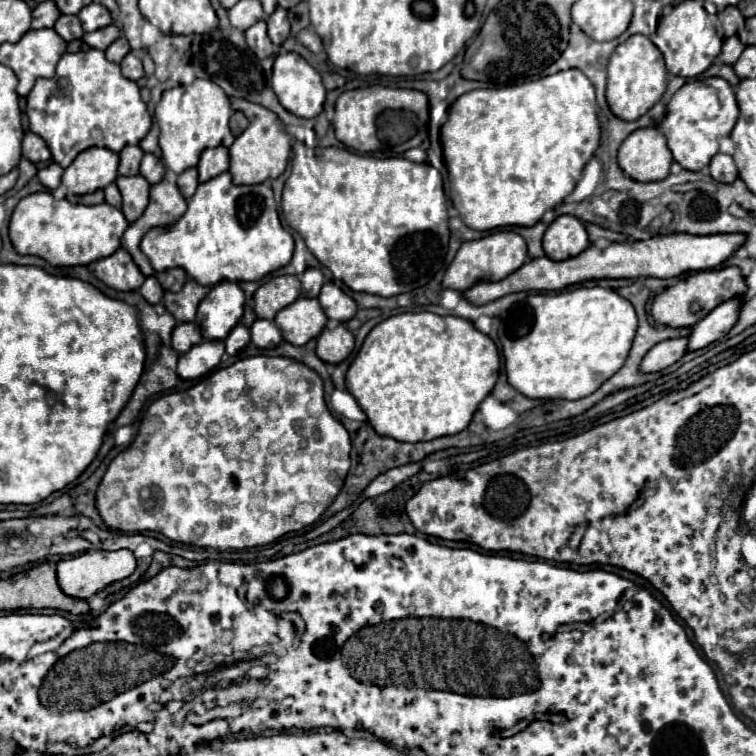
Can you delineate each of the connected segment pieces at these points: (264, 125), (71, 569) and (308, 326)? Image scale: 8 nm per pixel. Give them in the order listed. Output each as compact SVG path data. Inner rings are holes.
M232 99L232 107L234 110L246 113L250 121L248 129L230 147L230 173L234 177L234 183L256 185L256 183L264 183L266 179L276 179L278 175L282 175L292 151L292 137L286 131L284 123L270 109L250 103L246 99Z
M102 549L100 551L86 551L86 553L80 553L76 557L62 559L56 565L60 589L66 595L78 597L78 599L88 599L90 595L98 593L106 585L132 575L134 569L136 569L136 557L128 549L118 549L118 551L102 551Z
M306 297L296 299L274 317L274 323L282 331L282 337L292 345L306 345L310 339L318 337L326 327L326 321L328 319L318 299Z

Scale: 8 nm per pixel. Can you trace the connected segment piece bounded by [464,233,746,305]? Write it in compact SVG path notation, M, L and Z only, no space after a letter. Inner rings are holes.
M670 233L670 235L654 235L646 241L632 241L632 243L610 243L608 247L600 249L596 245L590 245L582 255L576 255L574 259L564 261L552 261L548 257L530 259L524 263L518 271L508 275L502 281L496 283L478 283L464 295L474 305L490 303L498 297L504 297L508 293L516 291L560 291L568 285L576 285L590 279L638 279L638 277L678 277L688 271L704 271L714 269L720 263L724 263L738 247L742 247L746 241L746 235L742 233L722 233L722 235L686 235L686 233Z

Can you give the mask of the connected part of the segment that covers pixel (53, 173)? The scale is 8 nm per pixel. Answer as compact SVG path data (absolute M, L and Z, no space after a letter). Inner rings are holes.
M48 163L44 165L40 171L38 171L38 179L42 181L44 187L48 187L50 191L54 191L58 185L60 185L60 177L62 177L64 169L58 165L58 163Z

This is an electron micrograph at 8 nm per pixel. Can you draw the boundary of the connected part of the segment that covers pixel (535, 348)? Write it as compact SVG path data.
M576 287L560 293L536 293L514 303L502 317L498 339L504 353L508 383L530 399L582 399L592 395L626 361L638 319L630 301L612 289Z

